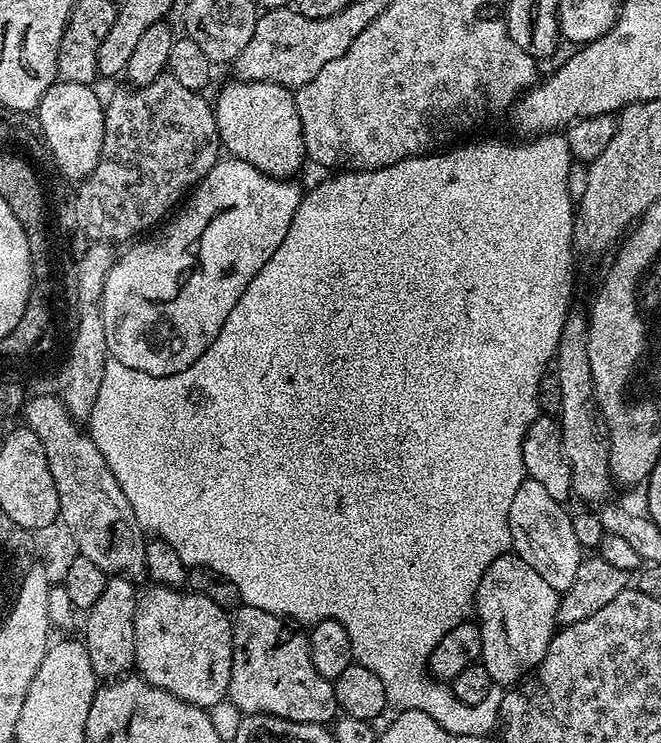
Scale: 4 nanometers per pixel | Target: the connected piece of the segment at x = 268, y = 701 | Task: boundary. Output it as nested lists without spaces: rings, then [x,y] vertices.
[[[247,606],[241,609],[232,620],[228,699],[244,716],[277,716],[290,722],[331,725],[338,716],[336,690],[333,681],[314,670],[307,635],[283,616]]]

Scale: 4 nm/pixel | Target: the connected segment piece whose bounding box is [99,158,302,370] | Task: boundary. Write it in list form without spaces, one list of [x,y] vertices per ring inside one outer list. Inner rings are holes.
[[[235,158],[217,160],[187,197],[186,204],[192,207],[189,212],[177,211],[147,238],[137,239],[128,246],[133,248],[117,255],[100,291],[99,303],[106,338],[112,343],[111,355],[122,357],[124,364],[131,368],[189,368],[212,345],[254,274],[258,274],[258,270],[270,262],[270,254],[282,246],[282,238],[286,238],[286,230],[290,230],[290,222],[300,205],[302,188],[296,182],[292,178],[276,180],[262,174],[262,170],[250,166],[250,162]],[[171,300],[176,305],[168,308]],[[188,304],[196,304],[196,312]]]

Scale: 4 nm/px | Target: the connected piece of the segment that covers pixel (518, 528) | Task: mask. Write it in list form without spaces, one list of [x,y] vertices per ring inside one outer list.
[[[526,478],[514,493],[508,511],[511,551],[520,556],[526,566],[531,566],[547,584],[554,586],[554,590],[561,594],[570,590],[570,582],[574,582],[582,559],[576,528],[564,507],[561,501],[550,498],[550,494],[542,490],[540,483]]]

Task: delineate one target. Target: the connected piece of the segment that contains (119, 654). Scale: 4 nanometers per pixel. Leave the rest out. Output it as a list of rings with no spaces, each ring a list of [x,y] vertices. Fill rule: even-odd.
[[[113,575],[106,582],[106,590],[94,602],[94,606],[87,609],[84,620],[84,649],[90,654],[90,666],[97,678],[104,682],[111,682],[133,671],[136,663],[136,647],[134,646],[134,618],[138,603],[137,585],[133,581],[121,576]]]

